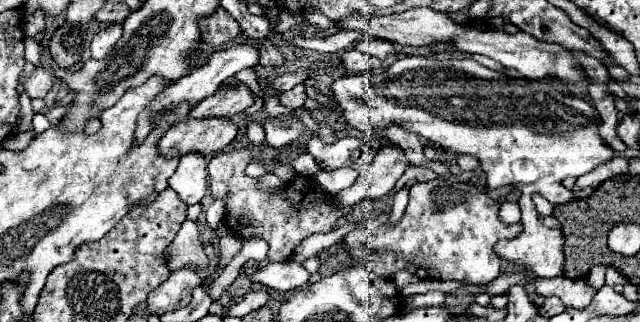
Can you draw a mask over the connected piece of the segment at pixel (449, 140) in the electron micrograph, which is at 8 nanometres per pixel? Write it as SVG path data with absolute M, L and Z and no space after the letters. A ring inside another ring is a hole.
M405 56L385 70L381 68L369 74L337 78L333 82L333 96L351 128L365 134L377 132L387 140L385 128L395 124L447 154L471 154L479 160L489 188L495 190L513 184L521 190L519 200L531 200L531 194L539 192L551 204L565 204L574 198L574 192L561 186L563 178L579 178L615 156L613 148L609 148L597 132L601 120L589 102L559 94L551 82L511 78L489 70L471 58L451 58L441 62L435 56Z

